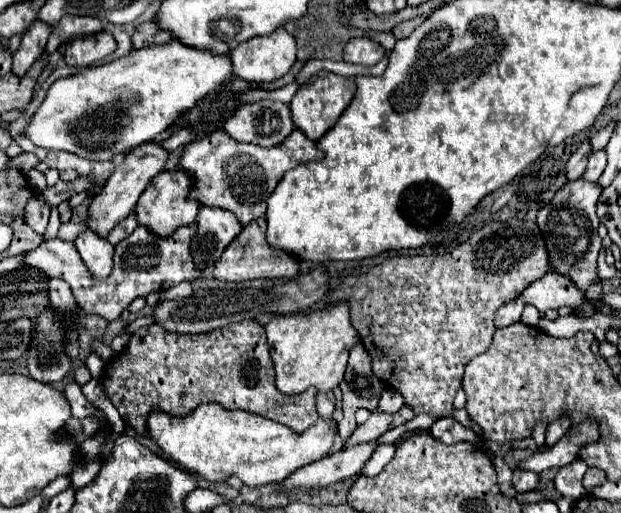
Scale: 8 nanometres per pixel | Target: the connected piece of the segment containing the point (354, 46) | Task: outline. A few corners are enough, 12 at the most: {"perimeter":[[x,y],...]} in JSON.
{"perimeter":[[369,37],[345,43],[343,61],[373,67],[385,49]]}

